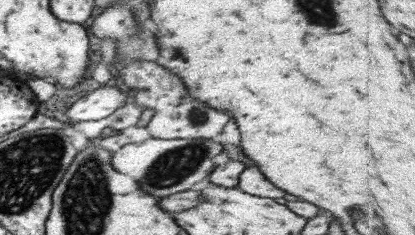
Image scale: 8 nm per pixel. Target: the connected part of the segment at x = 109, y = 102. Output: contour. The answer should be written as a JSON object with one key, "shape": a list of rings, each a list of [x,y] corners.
{"shape":[[[103,85],[75,101],[66,115],[71,122],[90,122],[111,115],[127,100],[126,92],[121,92],[116,86]]]}

